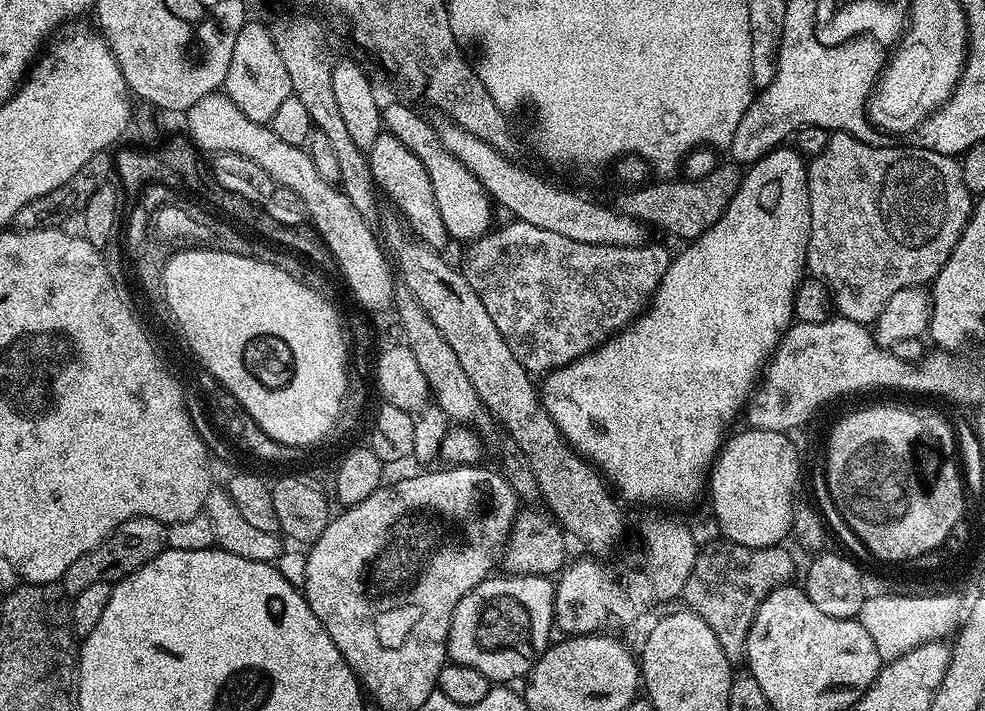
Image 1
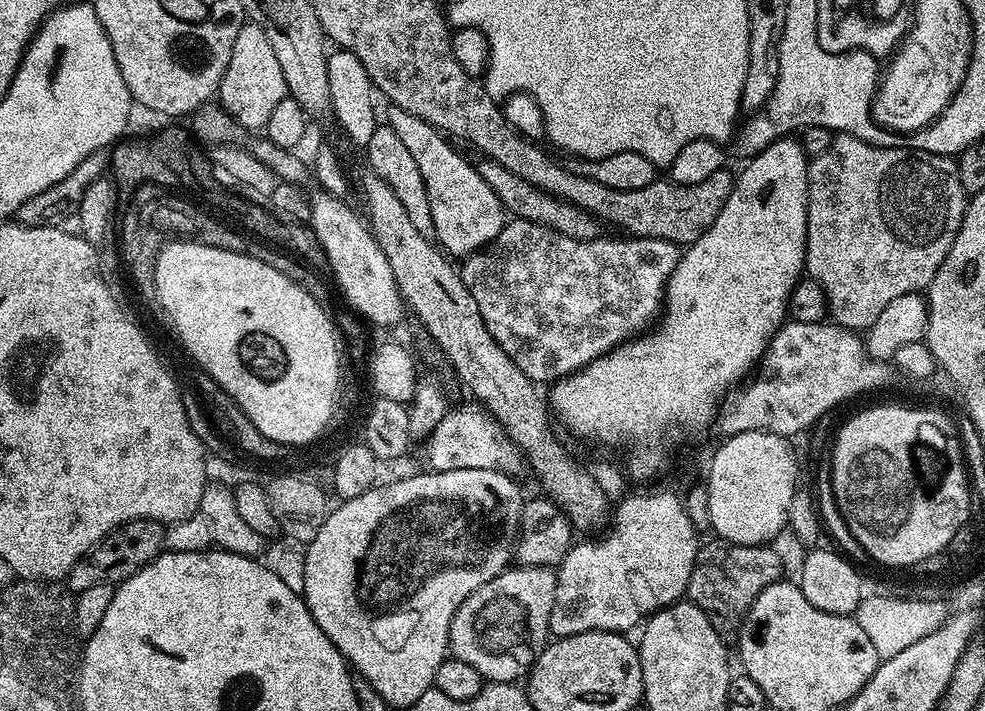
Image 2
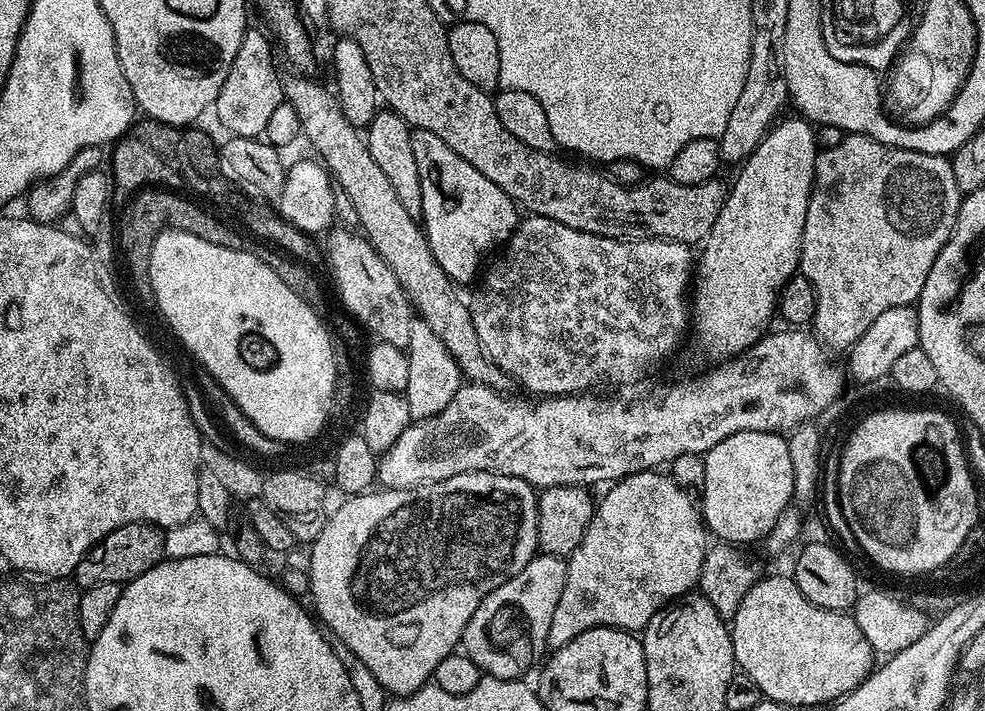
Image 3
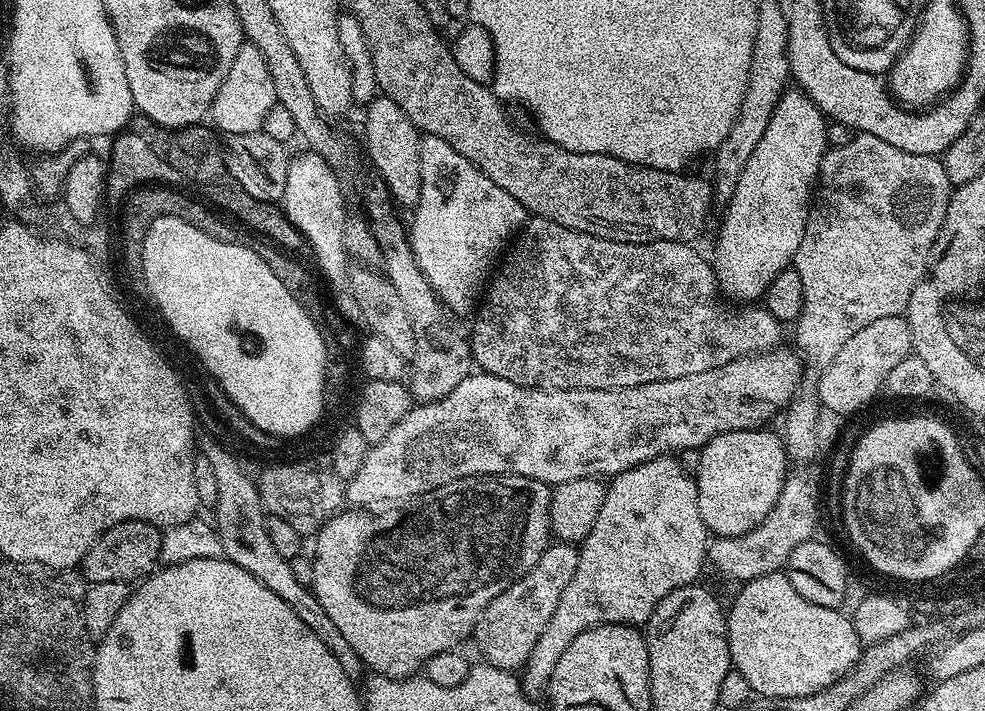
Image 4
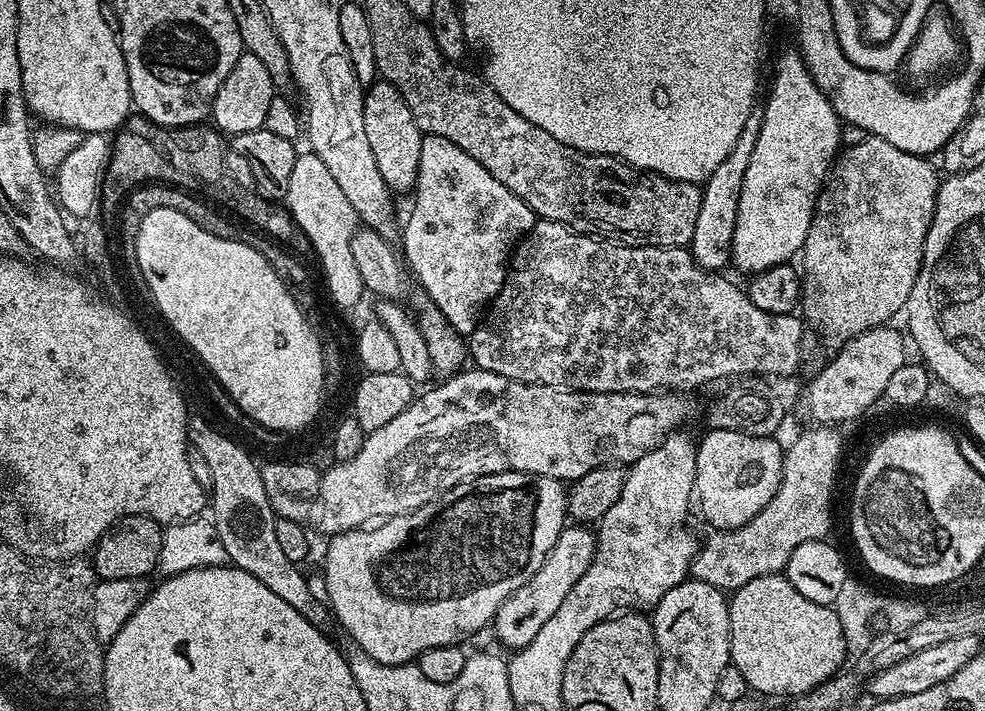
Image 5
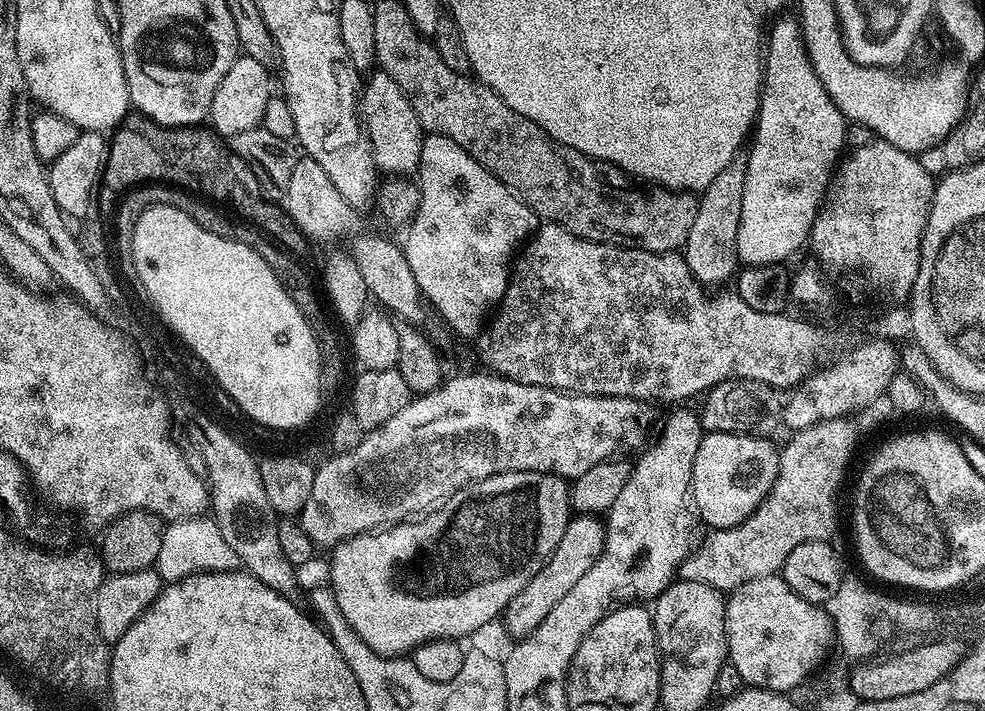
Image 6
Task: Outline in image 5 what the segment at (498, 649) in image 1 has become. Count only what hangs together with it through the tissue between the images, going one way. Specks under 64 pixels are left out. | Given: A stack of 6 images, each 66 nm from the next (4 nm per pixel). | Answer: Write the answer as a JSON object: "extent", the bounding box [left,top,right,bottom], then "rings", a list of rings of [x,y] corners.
{"extent":[496,522,596,650],"rings":[[[572,522],[560,531],[558,542],[554,542],[554,550],[550,550],[546,562],[542,562],[540,569],[525,584],[518,586],[518,590],[514,590],[514,594],[510,594],[510,598],[506,598],[506,602],[502,602],[496,611],[496,636],[508,650],[525,648],[538,635],[538,630],[542,630],[558,606],[562,606],[566,594],[574,590],[574,582],[578,582],[578,578],[590,570],[595,553],[596,532],[591,527]]]}

